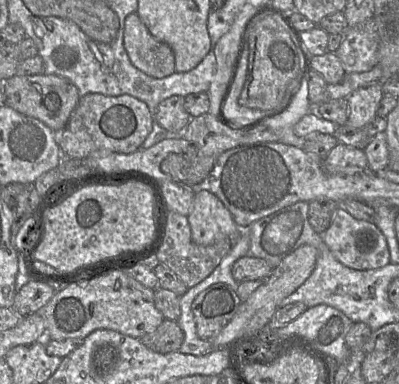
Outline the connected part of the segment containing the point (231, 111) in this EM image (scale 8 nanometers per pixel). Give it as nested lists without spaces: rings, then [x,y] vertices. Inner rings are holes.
[[[249,49],[243,51],[238,69],[237,79],[223,108],[225,120],[238,127],[251,127],[260,123],[268,111],[247,108],[239,104],[238,99],[246,80]]]

